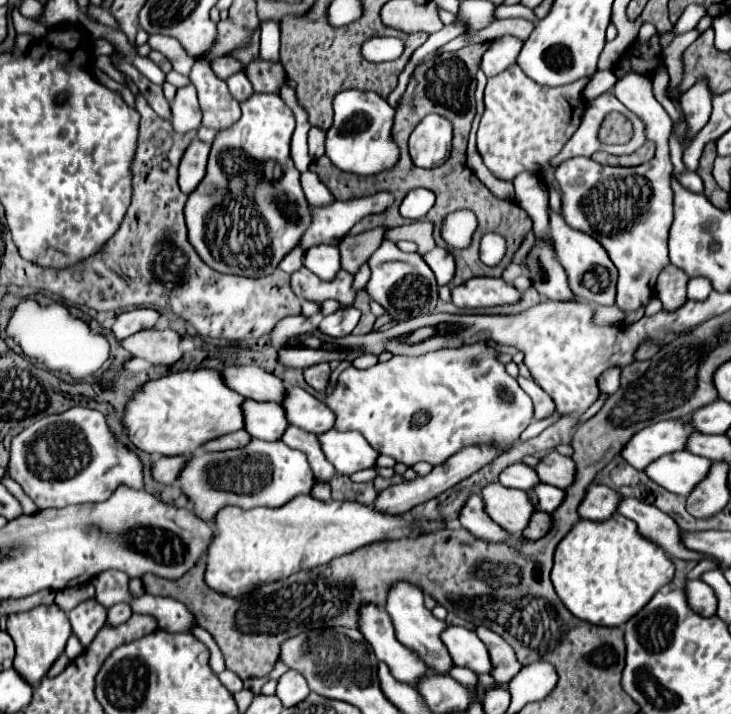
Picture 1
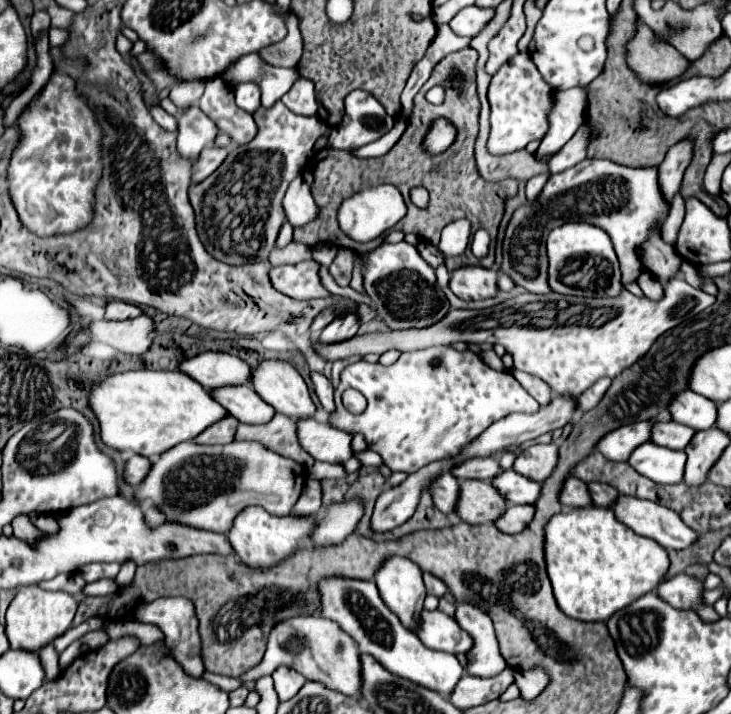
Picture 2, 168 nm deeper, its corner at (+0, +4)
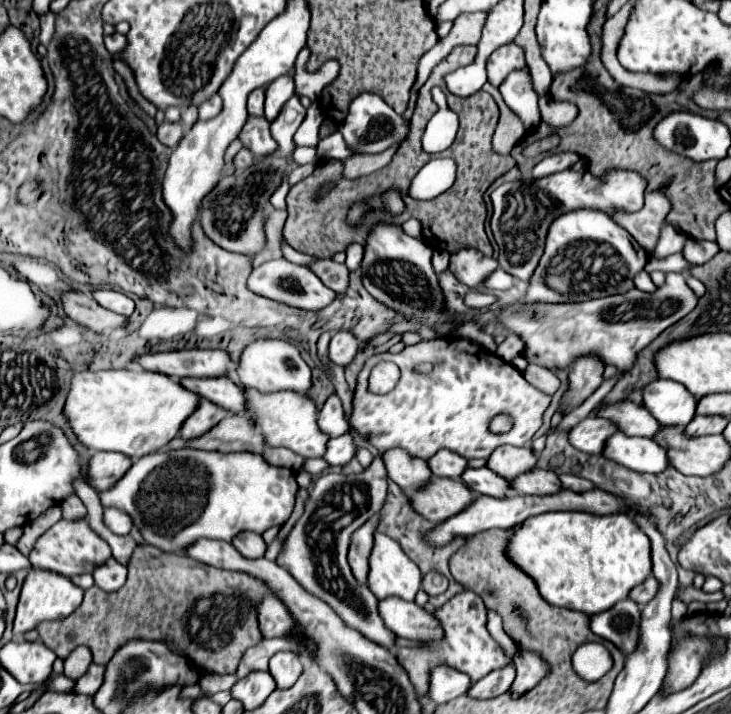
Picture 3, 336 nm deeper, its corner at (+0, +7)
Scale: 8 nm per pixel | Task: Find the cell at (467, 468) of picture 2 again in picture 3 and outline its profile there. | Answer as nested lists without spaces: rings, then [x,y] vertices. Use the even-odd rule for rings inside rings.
[[[438,451],[432,459],[428,459],[428,463],[436,477],[460,479],[462,473],[468,469],[468,461],[454,451]]]

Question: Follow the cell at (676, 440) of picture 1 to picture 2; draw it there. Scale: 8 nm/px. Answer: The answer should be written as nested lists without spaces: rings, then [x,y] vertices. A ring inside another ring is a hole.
[[[632,422],[620,426],[618,430],[612,430],[610,434],[606,434],[606,438],[600,438],[596,450],[608,460],[626,462],[632,450],[648,440],[650,440],[650,422]]]

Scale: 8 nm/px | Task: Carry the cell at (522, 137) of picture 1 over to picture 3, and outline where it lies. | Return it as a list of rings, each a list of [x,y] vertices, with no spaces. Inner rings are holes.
[[[508,43],[508,45],[498,47],[498,51],[494,51],[490,55],[490,59],[488,59],[488,81],[494,87],[500,87],[512,71],[530,71],[530,69],[528,69],[528,63],[524,59],[524,51],[518,45]]]

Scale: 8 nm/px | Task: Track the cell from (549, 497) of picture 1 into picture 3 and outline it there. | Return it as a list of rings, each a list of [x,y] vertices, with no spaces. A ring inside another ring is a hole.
[[[488,467],[482,469],[468,469],[462,479],[468,483],[468,487],[476,493],[476,495],[490,495],[490,497],[506,497],[510,491],[510,481],[500,477],[498,473],[494,473]]]

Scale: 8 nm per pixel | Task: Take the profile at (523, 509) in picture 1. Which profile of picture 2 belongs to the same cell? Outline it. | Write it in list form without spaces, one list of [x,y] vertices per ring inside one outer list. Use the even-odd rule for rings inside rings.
[[[466,480],[460,482],[458,490],[458,508],[456,514],[462,522],[468,524],[486,524],[494,522],[502,512],[506,500],[494,490],[490,482]]]

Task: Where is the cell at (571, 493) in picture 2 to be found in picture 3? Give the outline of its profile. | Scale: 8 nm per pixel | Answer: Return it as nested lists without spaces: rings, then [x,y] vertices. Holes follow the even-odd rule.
[[[544,469],[518,475],[518,479],[512,479],[512,483],[514,483],[514,491],[520,495],[554,495],[562,489],[558,473]]]

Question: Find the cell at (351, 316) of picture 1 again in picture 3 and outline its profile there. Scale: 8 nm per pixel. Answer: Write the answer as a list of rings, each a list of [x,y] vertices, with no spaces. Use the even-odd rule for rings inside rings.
[[[338,331],[338,333],[334,333],[334,337],[328,345],[328,357],[332,363],[344,367],[356,355],[356,347],[358,347],[358,339],[354,339],[354,335],[350,331]]]

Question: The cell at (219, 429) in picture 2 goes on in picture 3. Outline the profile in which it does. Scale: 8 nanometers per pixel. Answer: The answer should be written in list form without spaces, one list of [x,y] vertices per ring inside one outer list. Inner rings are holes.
[[[202,399],[202,407],[198,407],[198,411],[194,411],[194,415],[190,415],[190,419],[186,419],[180,435],[182,435],[182,439],[198,439],[206,431],[216,427],[226,415],[228,415],[226,409]]]

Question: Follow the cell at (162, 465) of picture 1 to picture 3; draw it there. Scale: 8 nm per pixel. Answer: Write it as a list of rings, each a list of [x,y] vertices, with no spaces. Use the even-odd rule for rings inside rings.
[[[94,453],[90,459],[88,483],[94,489],[110,489],[114,483],[122,479],[122,475],[128,471],[130,465],[132,459],[120,453]]]

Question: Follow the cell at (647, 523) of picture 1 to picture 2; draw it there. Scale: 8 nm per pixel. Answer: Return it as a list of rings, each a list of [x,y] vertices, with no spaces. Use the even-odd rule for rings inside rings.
[[[588,482],[586,486],[588,486],[588,490],[590,490],[592,504],[596,504],[596,506],[608,508],[608,506],[618,498],[618,492],[616,492],[612,486],[606,486],[606,484],[602,484],[602,482]]]

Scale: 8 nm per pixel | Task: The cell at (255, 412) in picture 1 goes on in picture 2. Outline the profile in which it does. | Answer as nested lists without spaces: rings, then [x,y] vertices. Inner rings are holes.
[[[250,384],[242,386],[224,386],[210,392],[212,398],[222,404],[230,416],[238,418],[238,422],[244,424],[266,424],[274,416],[274,408],[266,404],[252,388]]]

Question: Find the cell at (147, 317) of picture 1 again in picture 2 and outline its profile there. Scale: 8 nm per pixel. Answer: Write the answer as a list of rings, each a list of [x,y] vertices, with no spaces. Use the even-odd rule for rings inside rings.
[[[112,300],[106,304],[106,318],[108,320],[128,320],[128,318],[136,318],[140,314],[142,314],[142,310],[138,306],[122,302],[122,300]]]

